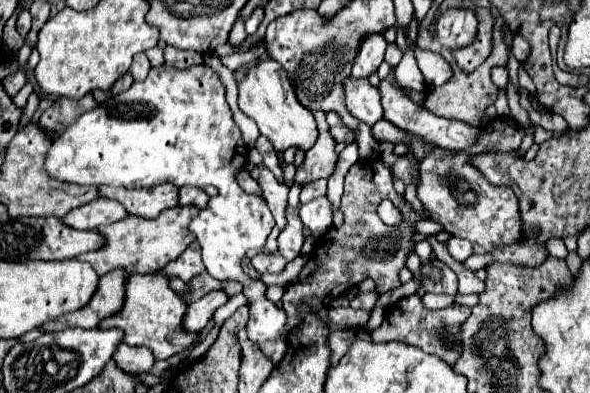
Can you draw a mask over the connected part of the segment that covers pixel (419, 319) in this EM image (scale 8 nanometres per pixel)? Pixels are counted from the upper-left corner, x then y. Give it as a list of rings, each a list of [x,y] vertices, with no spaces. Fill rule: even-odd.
[[[411,295],[405,297],[401,301],[397,301],[387,313],[385,319],[381,323],[381,327],[377,327],[375,331],[371,331],[373,341],[385,343],[385,341],[401,341],[407,345],[415,345],[419,349],[423,349],[425,353],[437,355],[439,359],[447,361],[449,365],[453,365],[457,361],[457,357],[461,355],[461,345],[457,341],[457,329],[461,325],[461,317],[469,317],[471,309],[469,307],[461,307],[461,305],[451,305],[447,309],[439,309],[439,311],[429,311],[421,305],[421,295]],[[439,329],[449,329],[449,335],[453,339],[451,345],[443,345],[441,341],[437,341],[437,333]]]

